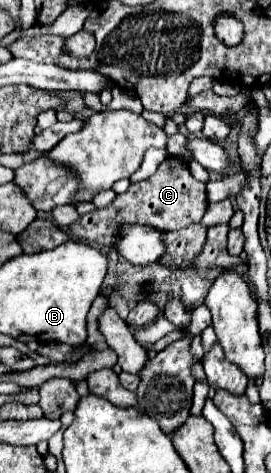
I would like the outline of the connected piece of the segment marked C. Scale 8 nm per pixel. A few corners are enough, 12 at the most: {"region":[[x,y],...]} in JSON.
{"region":[[182,160],[130,184],[70,226],[114,246],[120,224],[182,230],[206,212],[206,184]]}

